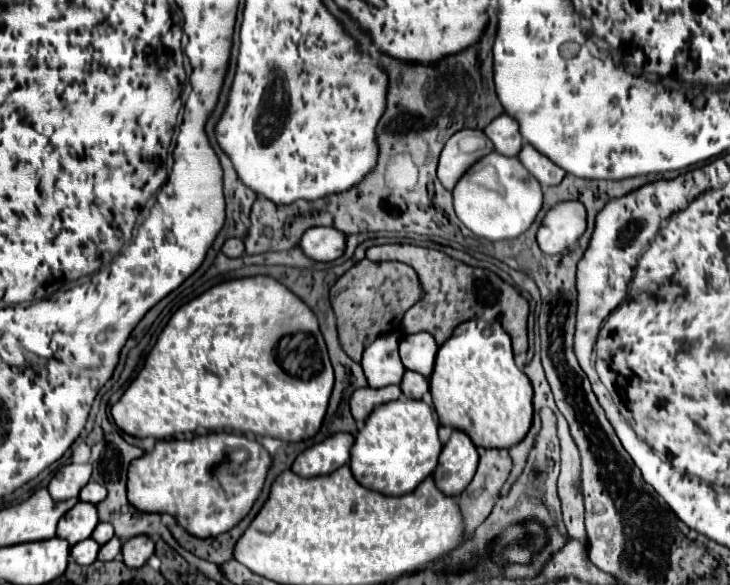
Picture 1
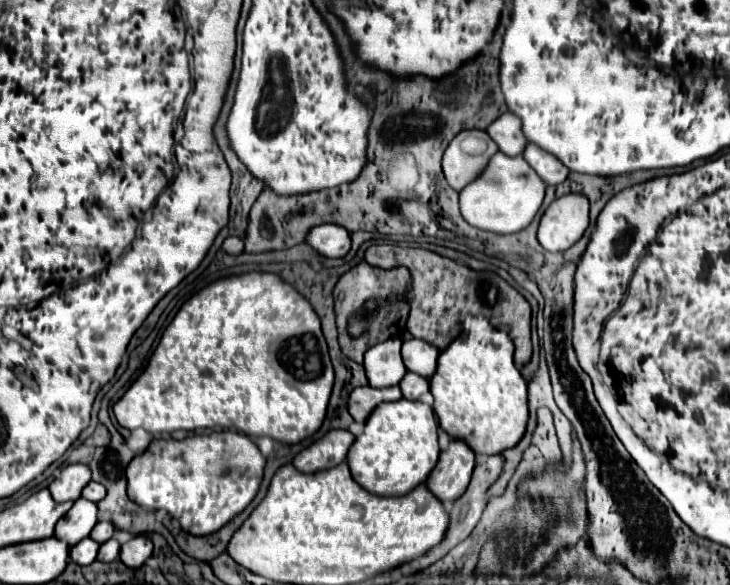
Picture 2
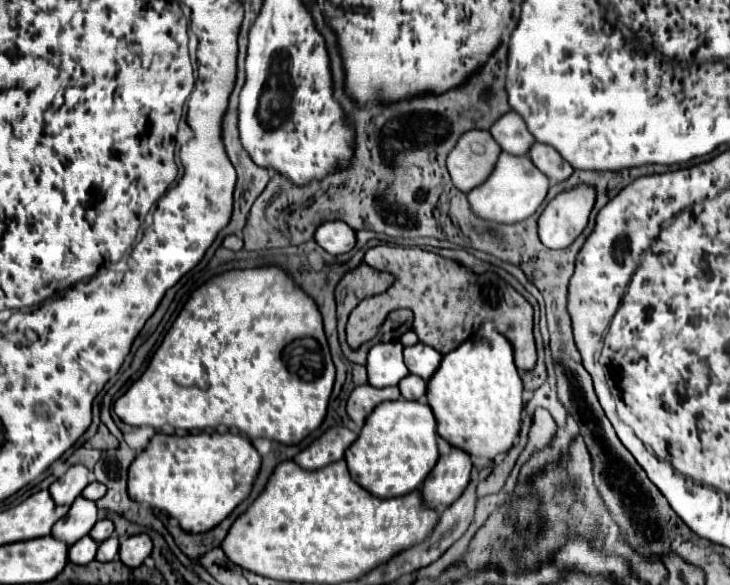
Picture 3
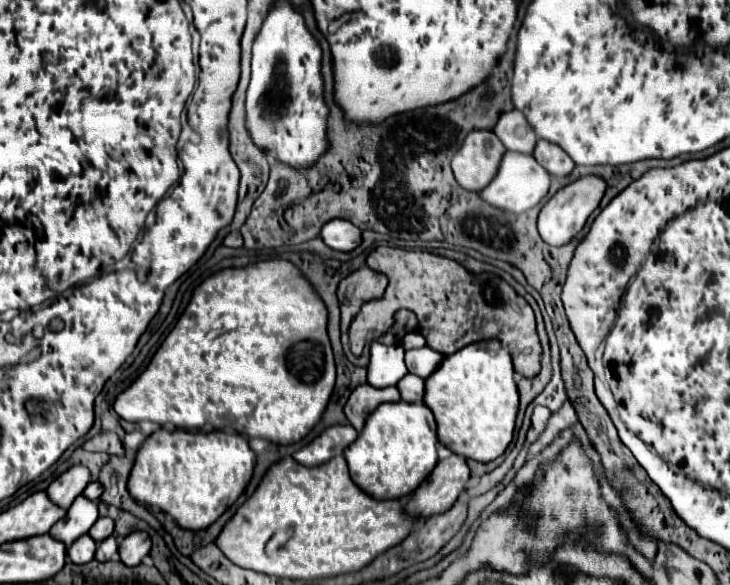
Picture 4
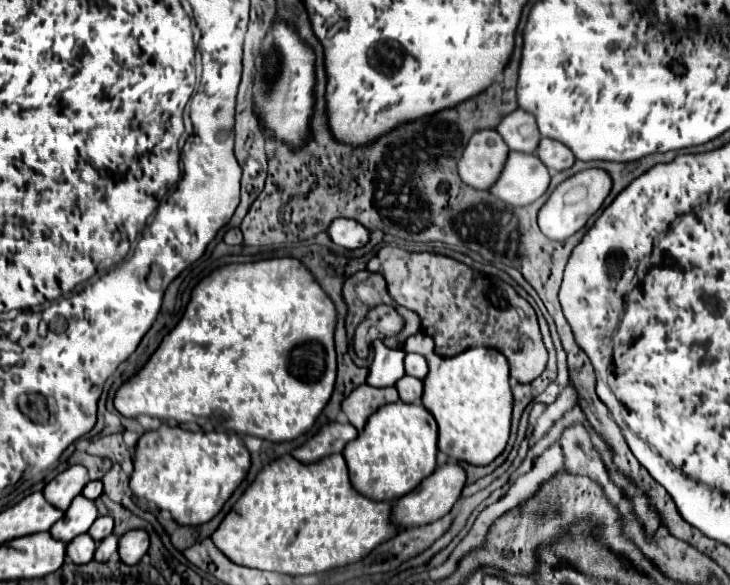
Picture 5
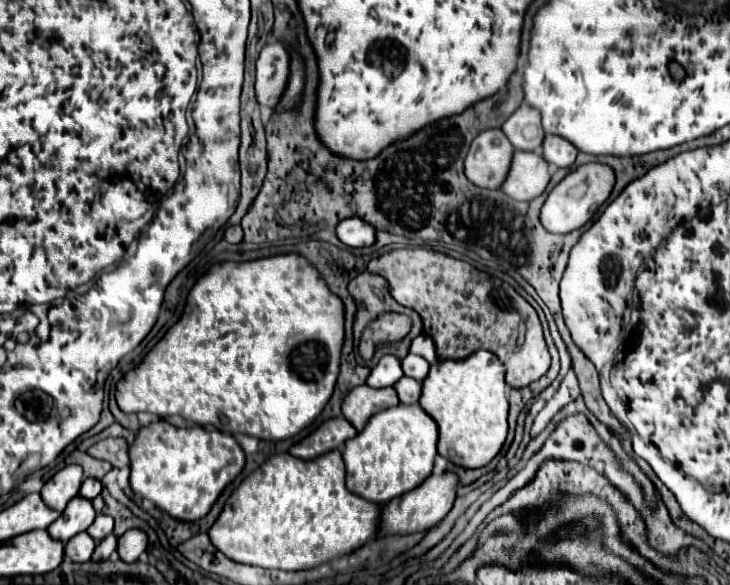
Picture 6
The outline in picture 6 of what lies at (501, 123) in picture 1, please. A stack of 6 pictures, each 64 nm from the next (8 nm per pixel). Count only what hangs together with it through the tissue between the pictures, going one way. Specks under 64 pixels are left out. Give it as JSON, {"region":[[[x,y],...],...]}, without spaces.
{"region":[[[520,106],[504,124],[504,134],[516,150],[534,152],[540,150],[544,140],[544,130],[540,126],[540,114],[530,106]]]}

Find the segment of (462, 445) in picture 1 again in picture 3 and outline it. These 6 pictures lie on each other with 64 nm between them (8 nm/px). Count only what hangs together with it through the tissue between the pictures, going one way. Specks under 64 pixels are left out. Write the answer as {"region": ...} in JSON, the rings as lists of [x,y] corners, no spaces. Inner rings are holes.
{"region":[[[454,448],[450,454],[438,458],[428,478],[422,484],[424,500],[434,506],[434,510],[444,510],[466,490],[472,472],[472,458],[468,452]],[[440,506],[440,508],[438,508]]]}

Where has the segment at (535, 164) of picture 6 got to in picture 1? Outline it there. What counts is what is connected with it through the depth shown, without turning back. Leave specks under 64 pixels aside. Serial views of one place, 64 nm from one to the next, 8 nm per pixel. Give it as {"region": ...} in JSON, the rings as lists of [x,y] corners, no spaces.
{"region":[[[490,152],[482,156],[452,190],[454,212],[458,220],[478,238],[490,242],[514,240],[524,234],[542,208],[540,184],[520,166],[518,158]]]}

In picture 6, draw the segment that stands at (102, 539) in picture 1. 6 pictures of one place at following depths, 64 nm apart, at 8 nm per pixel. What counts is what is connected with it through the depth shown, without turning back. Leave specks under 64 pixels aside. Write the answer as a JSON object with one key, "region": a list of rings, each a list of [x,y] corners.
{"region":[[[98,516],[96,522],[92,522],[92,526],[86,530],[96,542],[100,542],[102,538],[106,538],[108,534],[112,534],[112,526],[114,526],[114,520],[110,516]]]}

